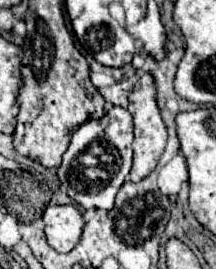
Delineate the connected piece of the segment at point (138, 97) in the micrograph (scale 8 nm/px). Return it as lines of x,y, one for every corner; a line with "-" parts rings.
143,75
135,89
131,91
129,95
129,113
133,117
133,127
135,127
135,139
133,139
133,167
131,167
131,181
133,183
139,183
141,179
145,179
157,165
163,149
165,149
165,143
167,143
167,129
165,129
165,123
159,115
159,109
157,109
157,101
155,101
155,85
153,85
153,77
151,75

